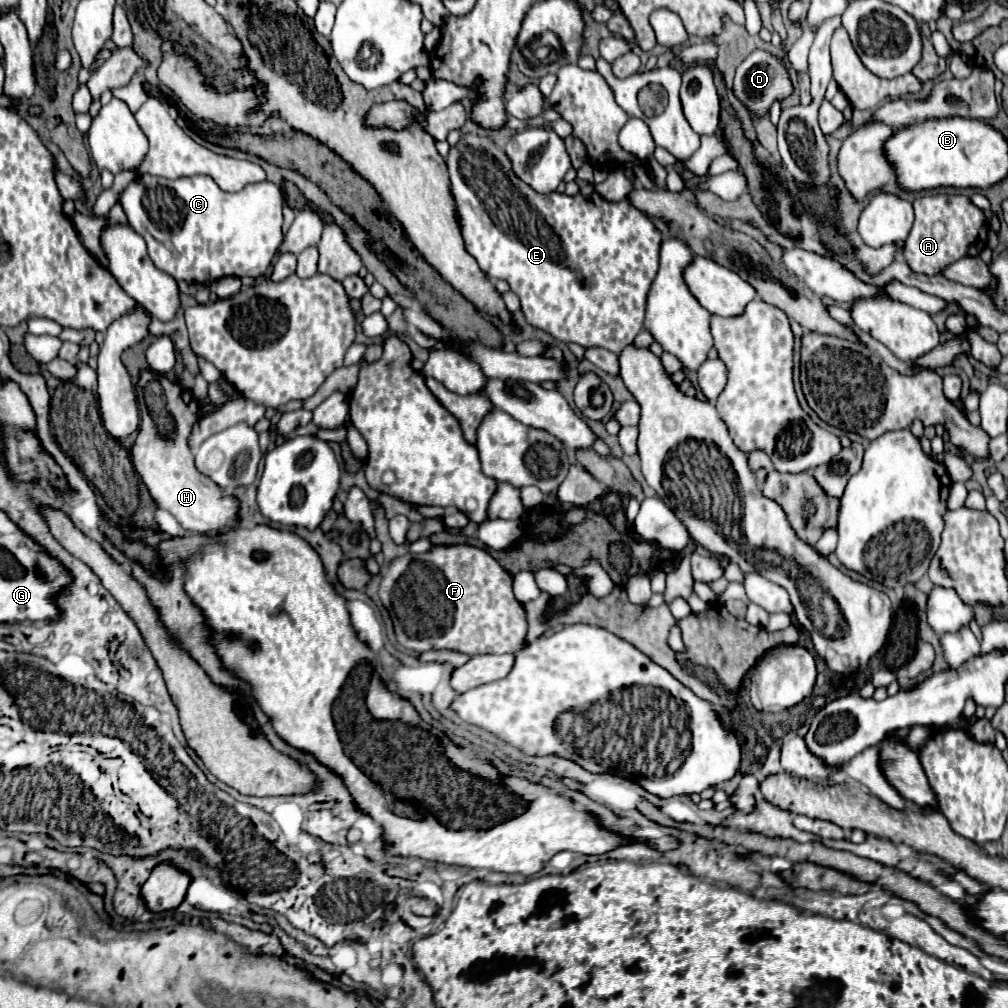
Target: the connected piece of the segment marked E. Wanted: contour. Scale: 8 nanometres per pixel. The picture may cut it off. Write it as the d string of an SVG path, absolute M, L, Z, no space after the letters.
M464 134L462 140L458 142L458 146L450 148L448 154L448 172L450 172L450 182L452 182L452 194L456 198L456 206L458 206L458 218L462 224L462 238L466 242L468 252L472 252L472 256L478 260L480 268L492 278L492 280L506 280L512 288L512 292L518 294L518 298L522 300L522 312L526 316L526 320L544 330L546 334L554 336L556 340L564 342L564 344L580 344L582 348L606 348L614 354L620 354L628 344L632 344L634 336L640 332L642 322L644 322L644 306L646 306L646 296L650 290L650 284L658 272L658 252L660 252L660 244L662 244L662 234L660 230L652 224L652 220L648 216L644 216L638 208L634 208L632 204L628 204L628 200L620 200L620 202L608 202L600 196L566 196L566 194L558 194L558 192L550 192L548 196L540 196L538 192L532 192L532 188L528 188L528 184L524 184L522 180L516 180L516 176L512 176L512 166L508 164L508 156L504 156L504 152L486 136L476 136L476 134Z

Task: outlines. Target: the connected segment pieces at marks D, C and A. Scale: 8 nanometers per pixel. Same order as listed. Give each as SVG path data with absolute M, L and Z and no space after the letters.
M754 50L736 66L732 90L742 106L750 108L758 118L764 118L770 112L774 102L782 102L792 96L794 86L792 86L792 80L790 80L790 74L782 56L770 54L766 50Z
M142 174L140 182L132 182L122 198L120 204L128 216L130 226L138 232L144 242L148 244L148 254L154 266L174 280L186 282L200 282L212 284L222 276L262 276L272 264L276 248L282 244L282 192L272 182L256 182L244 186L240 192L224 192L210 176L190 176L190 178L158 178L150 174Z
M938 194L938 196L922 196L914 202L914 226L908 234L904 246L904 260L910 264L914 272L922 274L938 274L940 268L954 264L964 256L978 256L988 238L988 224L984 212L970 202L968 196L962 194Z

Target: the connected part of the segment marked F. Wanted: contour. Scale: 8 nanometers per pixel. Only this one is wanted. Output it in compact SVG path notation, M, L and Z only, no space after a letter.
M454 544L436 546L426 554L396 558L388 566L388 576L382 576L378 596L394 622L396 640L410 650L456 650L462 654L516 654L526 646L526 612L512 594L512 576L482 548Z

